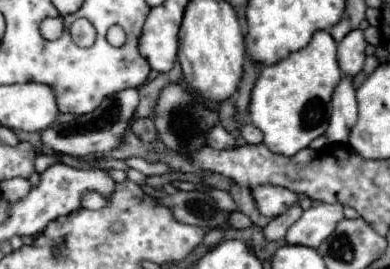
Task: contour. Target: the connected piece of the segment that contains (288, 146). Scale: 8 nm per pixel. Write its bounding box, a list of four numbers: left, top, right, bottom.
[250,30,342,156]

